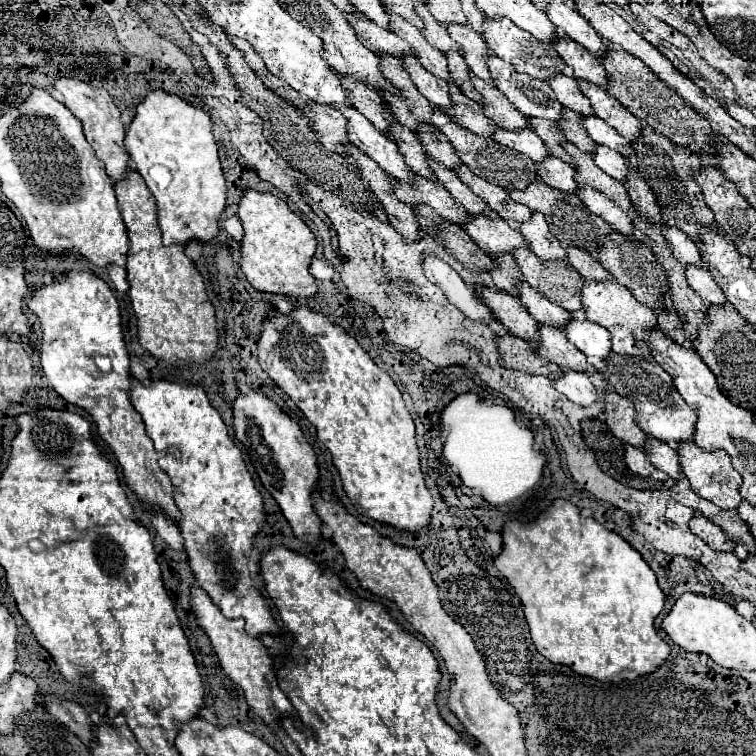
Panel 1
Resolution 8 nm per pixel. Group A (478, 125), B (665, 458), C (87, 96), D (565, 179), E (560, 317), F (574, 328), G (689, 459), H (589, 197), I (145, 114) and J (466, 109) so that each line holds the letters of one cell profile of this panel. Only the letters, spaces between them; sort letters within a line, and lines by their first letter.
A J
B
C
D
E
F
G
H
I

